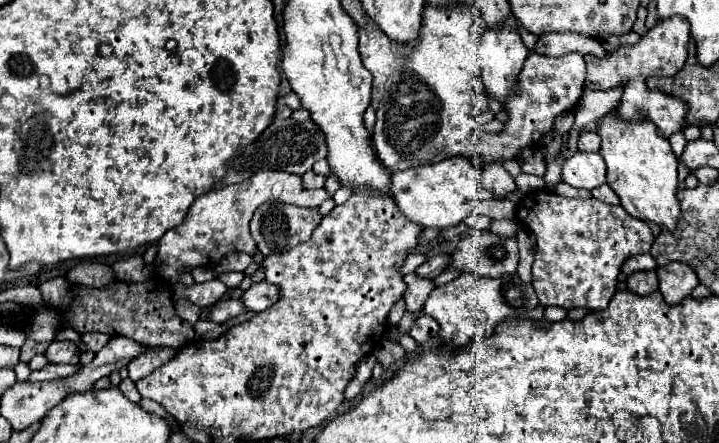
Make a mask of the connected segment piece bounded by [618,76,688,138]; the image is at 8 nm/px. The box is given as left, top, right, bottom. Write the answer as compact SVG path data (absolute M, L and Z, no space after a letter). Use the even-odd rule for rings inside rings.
M638 76L624 86L624 96L618 108L624 120L632 120L632 116L636 116L640 110L646 112L646 116L658 126L658 134L664 138L670 138L672 134L682 132L688 126L688 108L684 100L666 96L658 90L650 90L644 76Z

